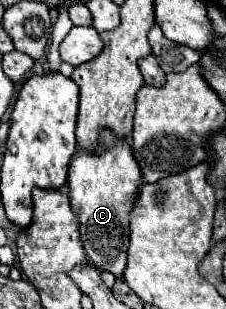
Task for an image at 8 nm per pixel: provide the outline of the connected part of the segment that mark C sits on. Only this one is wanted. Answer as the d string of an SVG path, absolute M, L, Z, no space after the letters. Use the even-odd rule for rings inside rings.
M101 132L105 144L103 154L89 154L79 150L69 164L69 200L71 208L79 218L81 242L87 258L103 272L111 272L117 278L127 268L127 246L129 246L129 212L141 186L141 170L133 160L133 152L127 140L115 138L111 132Z

